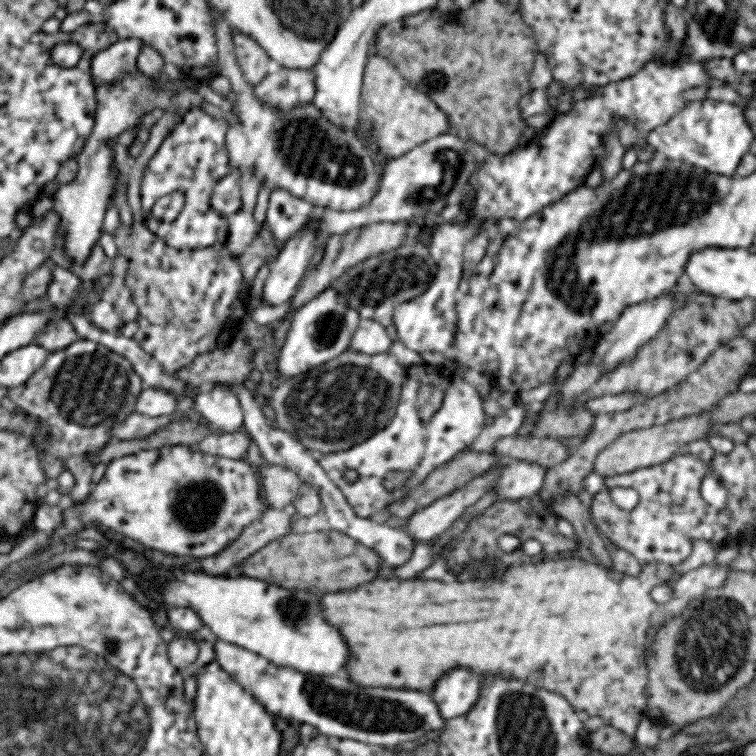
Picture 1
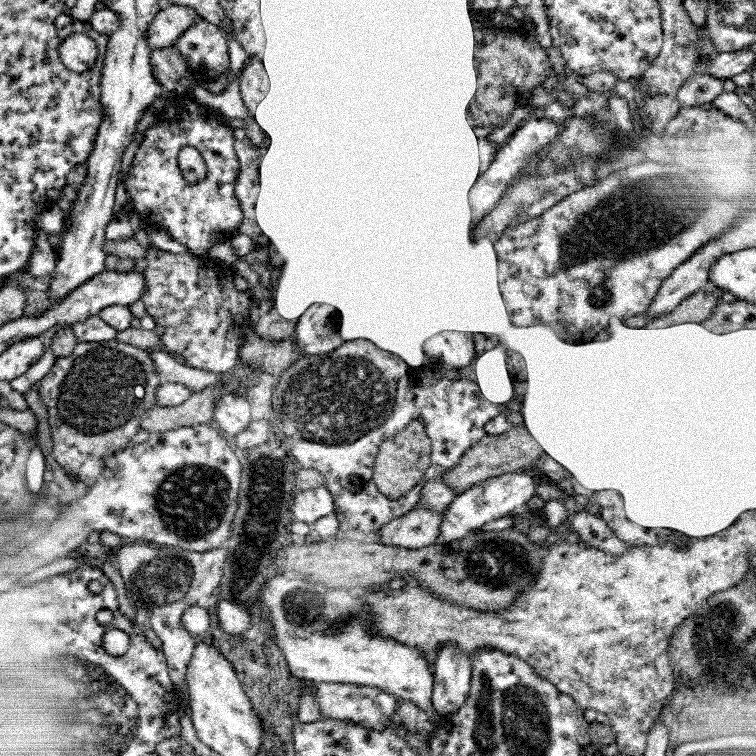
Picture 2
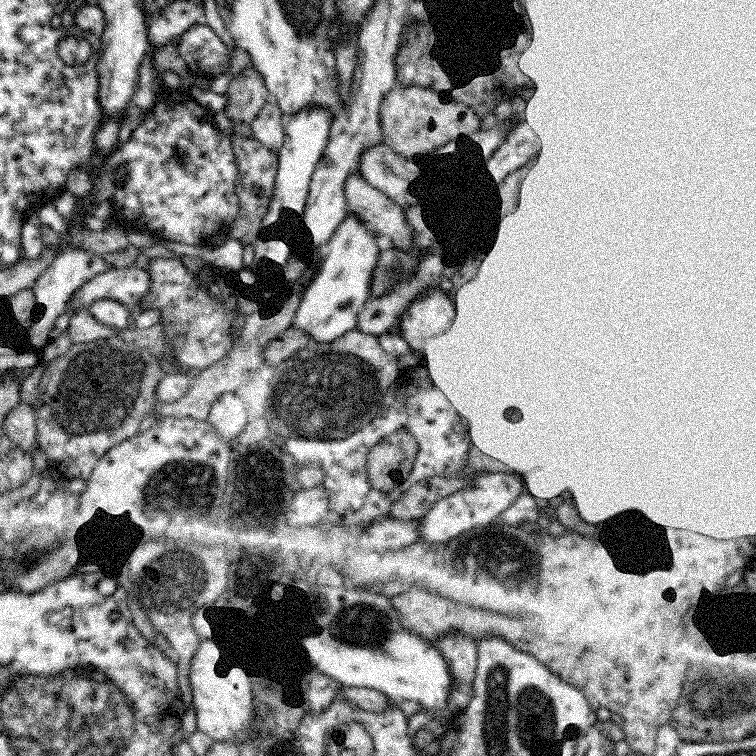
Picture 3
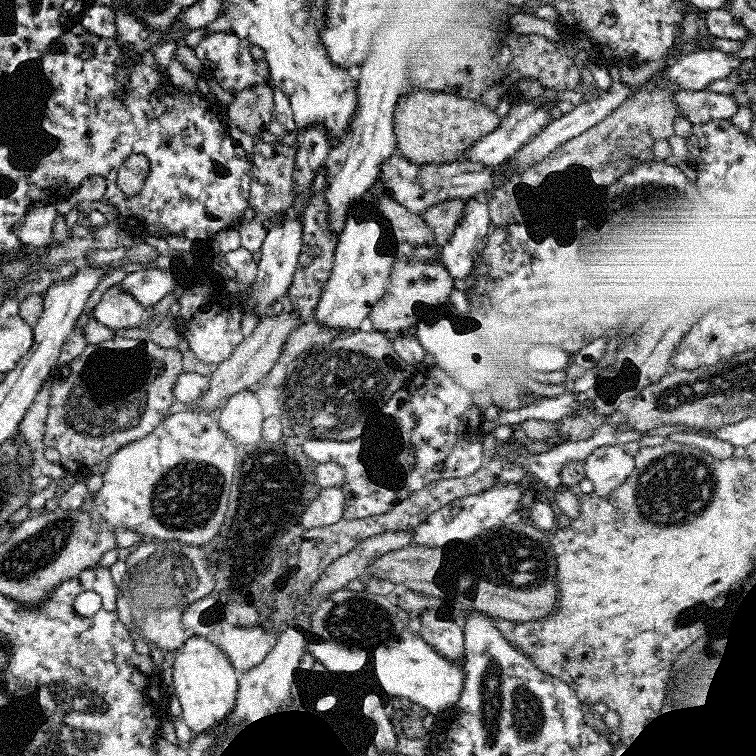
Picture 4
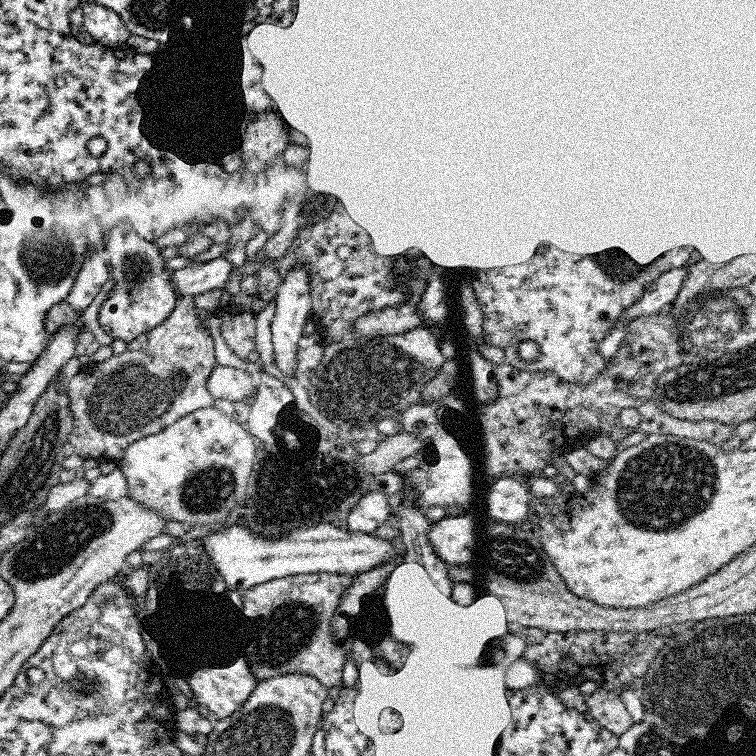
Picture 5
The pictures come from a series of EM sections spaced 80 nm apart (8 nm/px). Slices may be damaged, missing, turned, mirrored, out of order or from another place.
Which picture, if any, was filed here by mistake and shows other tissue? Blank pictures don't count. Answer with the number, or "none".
none

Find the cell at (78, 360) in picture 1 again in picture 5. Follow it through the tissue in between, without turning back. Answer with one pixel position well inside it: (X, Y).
(160, 378)

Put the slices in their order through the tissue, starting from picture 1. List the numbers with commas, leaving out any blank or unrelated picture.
1, 2, 3, 4, 5

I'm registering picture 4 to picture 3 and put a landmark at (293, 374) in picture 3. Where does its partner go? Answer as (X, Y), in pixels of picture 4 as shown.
(302, 376)

